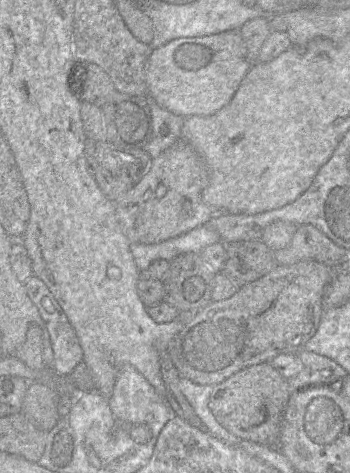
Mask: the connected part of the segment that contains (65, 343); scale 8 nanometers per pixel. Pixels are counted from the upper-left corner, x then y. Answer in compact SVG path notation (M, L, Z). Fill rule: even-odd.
M32 276L24 286L49 332L53 350L50 368L60 376L69 376L76 365L83 362L83 351L75 330L48 286L40 278Z

